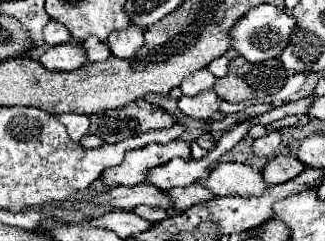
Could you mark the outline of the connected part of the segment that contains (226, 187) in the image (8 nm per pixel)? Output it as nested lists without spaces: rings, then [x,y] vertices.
[[[219,163],[201,185],[213,195],[261,195],[267,187],[261,171],[243,163]]]

